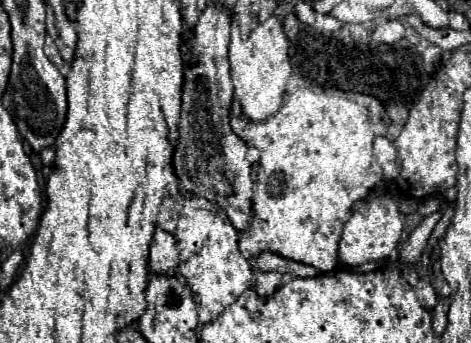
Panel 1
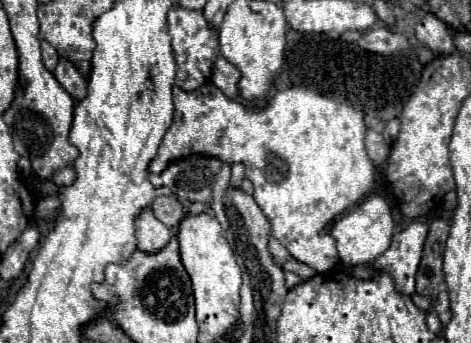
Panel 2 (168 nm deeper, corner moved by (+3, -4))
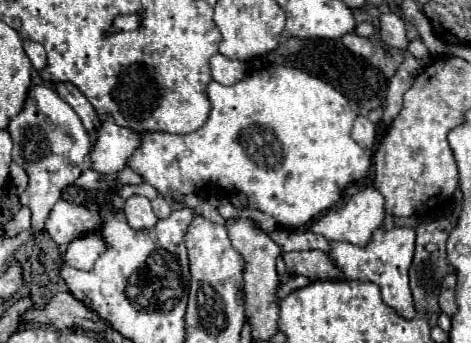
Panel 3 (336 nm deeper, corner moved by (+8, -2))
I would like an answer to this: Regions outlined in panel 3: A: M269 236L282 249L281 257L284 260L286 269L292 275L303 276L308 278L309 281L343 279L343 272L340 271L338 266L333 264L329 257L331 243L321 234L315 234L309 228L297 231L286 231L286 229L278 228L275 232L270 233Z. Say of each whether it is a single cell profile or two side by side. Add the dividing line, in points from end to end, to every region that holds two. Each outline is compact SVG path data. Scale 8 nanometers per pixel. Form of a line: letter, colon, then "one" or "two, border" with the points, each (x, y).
A: two, border (283, 252), (321, 249), (328, 254)

